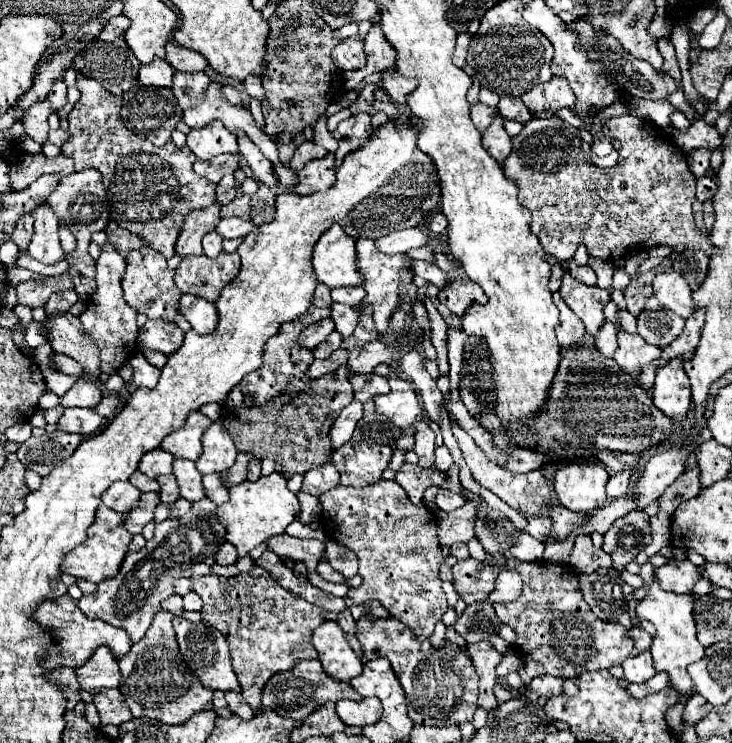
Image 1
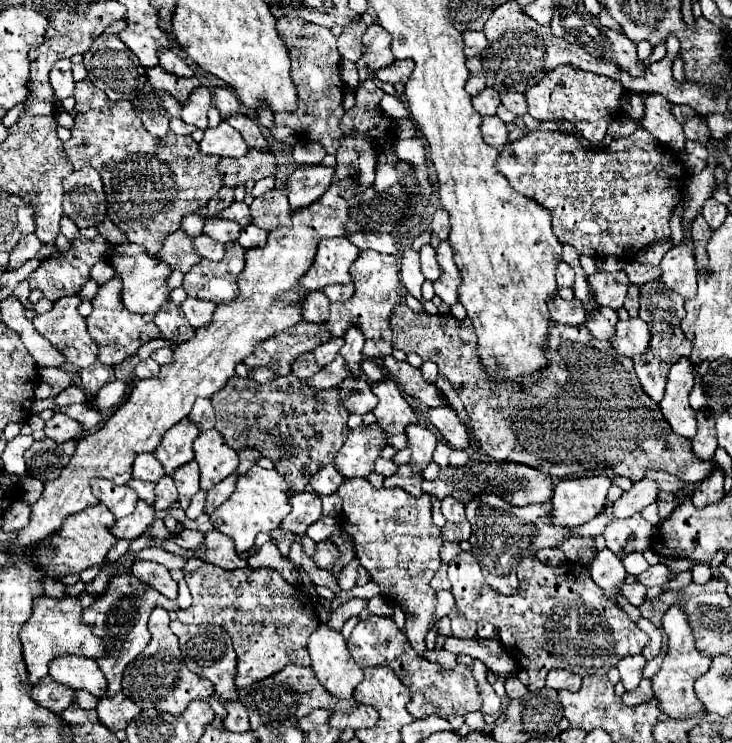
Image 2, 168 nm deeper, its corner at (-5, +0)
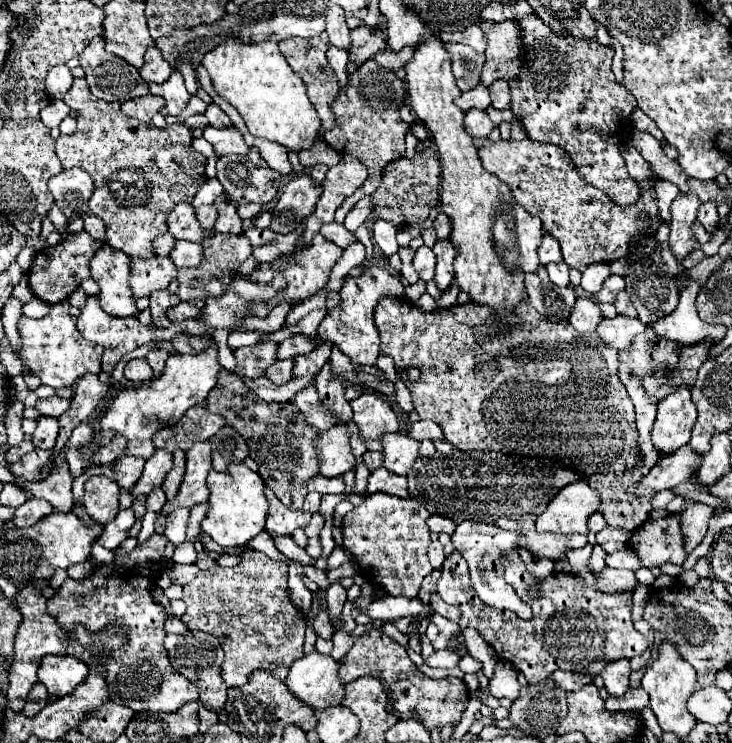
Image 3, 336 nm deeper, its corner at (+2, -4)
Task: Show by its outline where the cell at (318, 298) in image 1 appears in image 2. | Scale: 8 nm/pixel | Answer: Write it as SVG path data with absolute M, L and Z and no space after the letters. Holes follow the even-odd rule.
M314 290L308 294L308 298L304 300L304 308L302 308L302 316L308 322L324 322L328 316L328 304L330 300L326 298L326 294L322 290Z

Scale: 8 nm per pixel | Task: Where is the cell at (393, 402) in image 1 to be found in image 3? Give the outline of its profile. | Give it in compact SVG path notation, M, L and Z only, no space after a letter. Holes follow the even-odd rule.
M365 392L351 402L353 420L359 426L359 436L367 444L367 450L379 450L379 438L387 432L399 430L399 420L391 406L375 392Z

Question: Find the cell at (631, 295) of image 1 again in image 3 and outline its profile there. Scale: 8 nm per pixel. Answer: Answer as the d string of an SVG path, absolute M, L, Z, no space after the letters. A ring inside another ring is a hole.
M625 290L617 294L617 300L615 300L615 308L617 308L617 314L629 316L629 318L637 316L637 312L635 312L635 306L631 304L631 300L629 300L629 296L627 296L627 292L625 292Z

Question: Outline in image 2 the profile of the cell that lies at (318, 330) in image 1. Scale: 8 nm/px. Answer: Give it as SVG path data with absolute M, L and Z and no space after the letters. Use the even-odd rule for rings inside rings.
M300 322L286 332L260 342L250 354L244 364L254 366L272 366L280 376L290 372L290 366L296 358L300 358L306 352L312 352L314 346L320 346L328 342L332 334L328 334L324 324L312 324L312 322Z

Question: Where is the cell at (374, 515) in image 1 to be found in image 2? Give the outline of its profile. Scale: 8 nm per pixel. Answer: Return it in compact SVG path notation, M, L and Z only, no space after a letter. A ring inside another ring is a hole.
M350 478L336 492L342 498L342 520L340 528L352 538L356 546L356 558L368 570L370 580L380 588L380 596L388 598L392 604L404 608L406 614L406 636L412 648L422 656L426 648L426 634L436 614L436 590L430 586L432 576L440 568L440 548L444 540L440 538L440 528L432 522L430 514L430 496L422 494L420 498L410 496L406 490L398 488L374 488L366 478Z

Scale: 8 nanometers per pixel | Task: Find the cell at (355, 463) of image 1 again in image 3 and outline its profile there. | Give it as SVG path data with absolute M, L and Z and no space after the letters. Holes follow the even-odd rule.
M333 426L329 430L319 432L317 438L319 452L319 474L333 478L341 476L355 466L355 456L349 448L347 426Z

